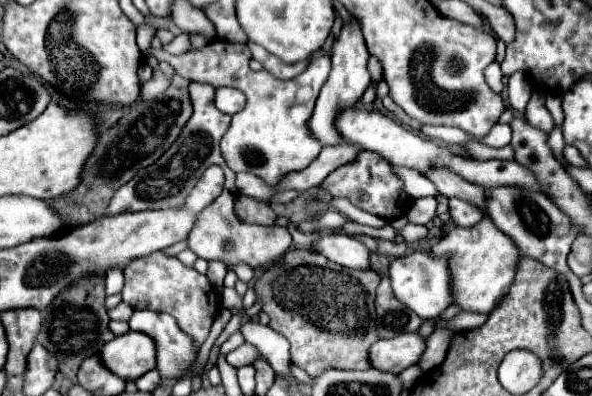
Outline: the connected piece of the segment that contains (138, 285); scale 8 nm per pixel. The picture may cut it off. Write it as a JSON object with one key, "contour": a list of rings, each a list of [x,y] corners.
{"contour":[[[156,251],[148,257],[134,259],[124,269],[124,289],[122,301],[128,303],[132,309],[150,309],[150,311],[164,311],[170,313],[180,329],[196,341],[196,351],[206,341],[210,333],[210,325],[220,309],[220,293],[208,281],[206,275],[200,275],[196,269],[182,265],[176,257],[166,257],[164,253]]]}

